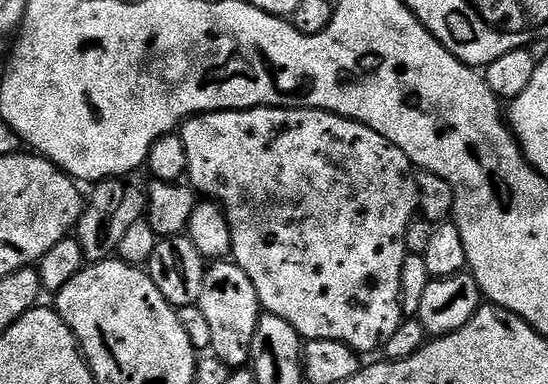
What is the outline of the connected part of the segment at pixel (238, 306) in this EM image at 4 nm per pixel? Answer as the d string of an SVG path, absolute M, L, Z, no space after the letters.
M216 260L207 267L204 291L198 303L200 311L210 323L211 353L228 367L244 368L252 361L252 345L262 317L258 292L234 260Z

